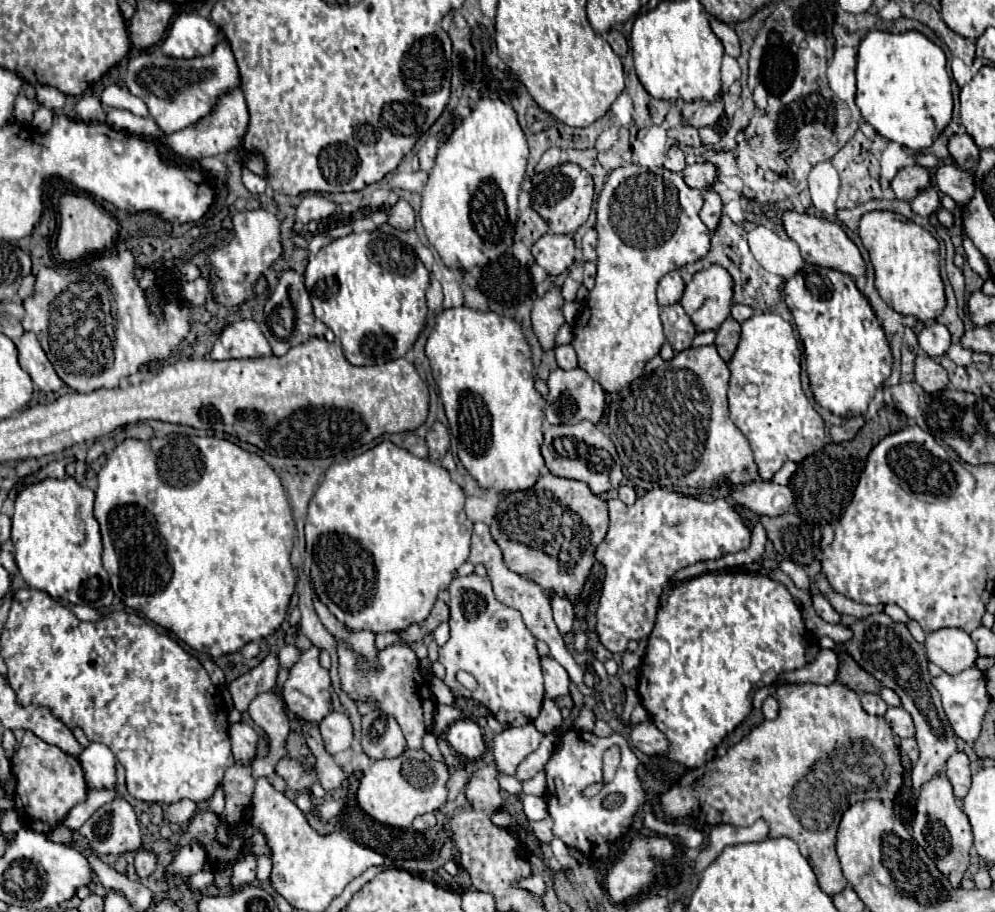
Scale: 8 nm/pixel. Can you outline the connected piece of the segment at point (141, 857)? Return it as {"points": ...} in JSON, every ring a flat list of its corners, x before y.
{"points":[[139,850,135,852,135,872,139,878,151,876,155,872,155,856,149,850]]}

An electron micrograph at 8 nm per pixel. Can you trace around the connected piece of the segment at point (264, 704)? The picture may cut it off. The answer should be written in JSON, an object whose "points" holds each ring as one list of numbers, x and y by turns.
{"points":[[275,690,265,692,249,704,249,714,251,714,253,722,257,726,261,726,269,736,269,756,265,758,265,762,253,762,251,774,255,778,273,776,273,766,277,764,277,760,283,758,285,736,291,730,287,714,283,710,283,702,277,698]]}

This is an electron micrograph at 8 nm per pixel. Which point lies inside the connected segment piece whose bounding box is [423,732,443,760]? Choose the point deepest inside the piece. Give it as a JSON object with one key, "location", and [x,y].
{"location":[429,743]}

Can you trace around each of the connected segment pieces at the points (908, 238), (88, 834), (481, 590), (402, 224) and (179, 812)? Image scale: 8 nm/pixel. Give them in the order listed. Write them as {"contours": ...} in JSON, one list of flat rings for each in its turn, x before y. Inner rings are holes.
{"contours":[[[869,212,861,218,859,236,869,252,869,260,875,268,875,288,881,298,899,314,913,316,921,322,935,320,945,308,945,288,939,276,939,242,921,226,911,220,903,220,895,212]],[[123,798,101,806,77,832,87,838,89,848,99,856,123,854,141,846,139,820]],[[457,576,451,582,449,592,451,638,439,648,439,662,447,672,443,682,453,690,453,694,485,704,503,728,527,724,531,716,529,710,535,710,535,692,543,692,543,674,535,648,535,636,523,624,519,610,507,608,495,598,487,576],[499,620,505,620,507,628,499,628],[457,670,465,670,475,676,477,688,473,692,455,680]],[[403,198,397,200,397,204,389,212,389,224,397,230,413,230,415,228,415,214,413,214,413,208,409,206,409,202,405,202]],[[179,800,165,806,165,820,171,824,187,824,197,812,197,804,193,800]]]}

